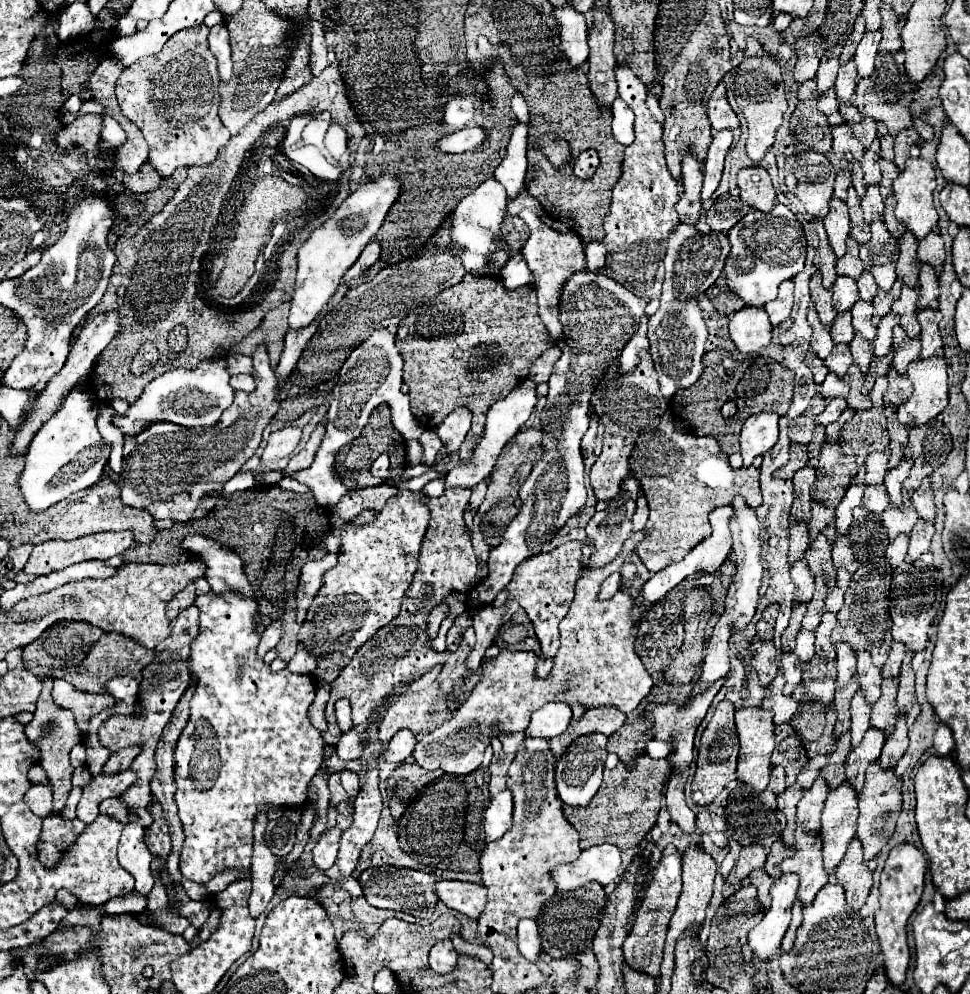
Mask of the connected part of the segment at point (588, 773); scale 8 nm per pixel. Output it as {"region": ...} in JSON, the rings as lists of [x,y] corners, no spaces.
{"region":[[[583,736],[577,742],[573,742],[557,762],[557,768],[555,768],[557,796],[565,806],[583,808],[597,794],[601,786],[601,776],[603,776],[603,762],[607,758],[605,744],[607,744],[605,736]]]}

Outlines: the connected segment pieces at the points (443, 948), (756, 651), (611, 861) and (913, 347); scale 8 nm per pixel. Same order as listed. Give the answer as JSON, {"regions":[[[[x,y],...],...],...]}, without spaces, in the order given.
{"regions":[[[[439,940],[429,952],[429,966],[437,974],[449,974],[457,966],[457,952],[449,940]]],[[[757,642],[755,648],[751,650],[751,666],[757,670],[759,674],[759,684],[765,688],[773,682],[773,678],[777,676],[777,650],[773,646],[773,642]]],[[[613,844],[591,846],[581,852],[575,862],[559,864],[551,870],[551,880],[557,890],[575,890],[589,882],[599,882],[607,886],[619,876],[621,852]]],[[[909,340],[907,344],[899,346],[895,350],[895,356],[893,356],[893,368],[899,372],[899,374],[905,374],[907,366],[911,364],[911,360],[915,360],[919,356],[919,350],[921,350],[921,342],[919,340]]]]}

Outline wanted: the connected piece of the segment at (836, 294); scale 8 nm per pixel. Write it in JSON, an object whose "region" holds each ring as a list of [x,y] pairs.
{"region":[[[839,276],[831,288],[833,292],[833,308],[835,312],[849,312],[851,306],[859,300],[859,294],[857,294],[857,284],[855,280],[851,278],[843,278]]]}

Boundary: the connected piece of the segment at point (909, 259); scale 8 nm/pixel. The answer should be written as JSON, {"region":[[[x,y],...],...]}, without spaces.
{"region":[[[905,232],[899,240],[899,262],[897,262],[897,278],[915,288],[919,276],[919,260],[917,260],[917,240],[911,232]]]}

